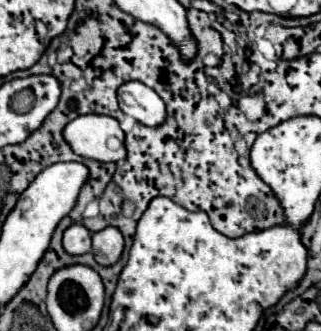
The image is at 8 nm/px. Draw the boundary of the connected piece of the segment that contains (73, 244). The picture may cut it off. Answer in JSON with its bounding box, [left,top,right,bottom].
[63,222,91,254]

